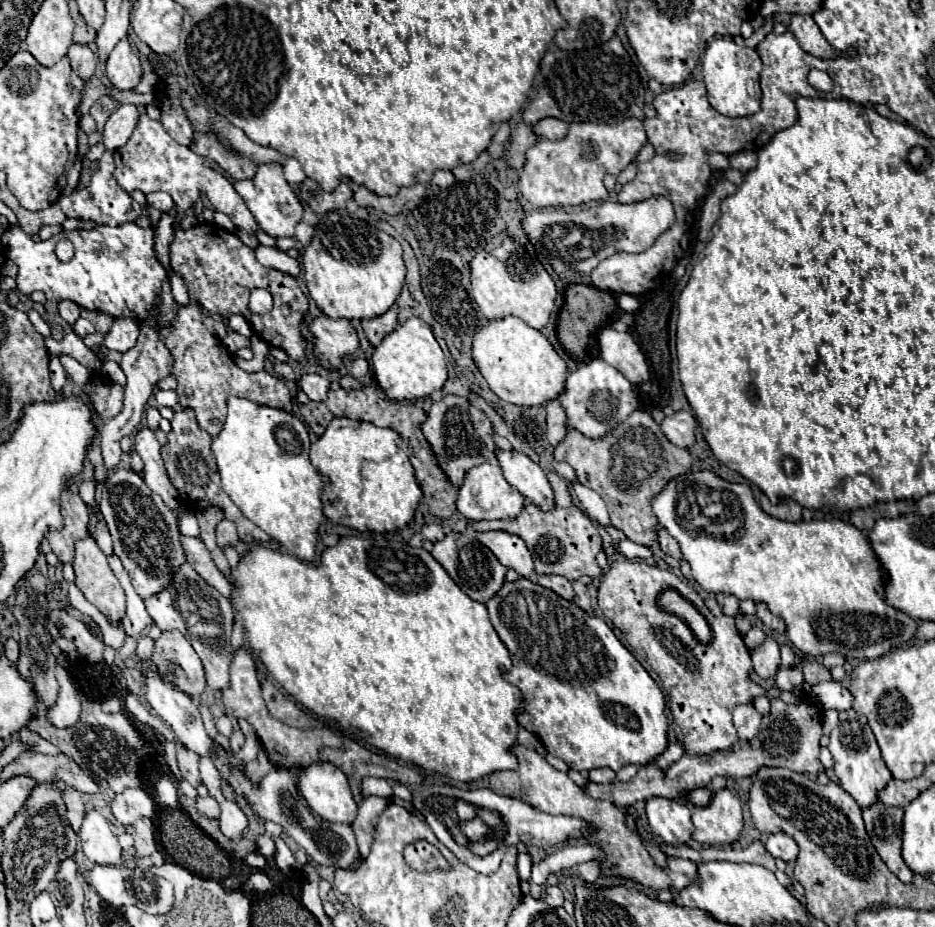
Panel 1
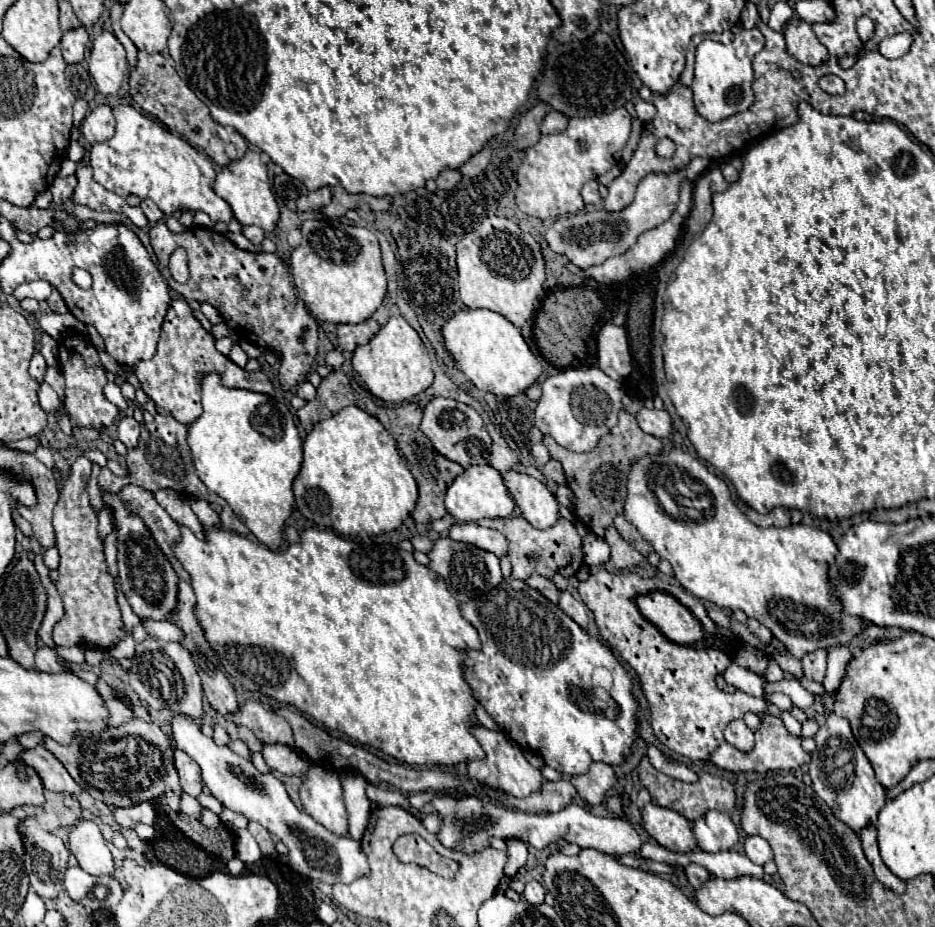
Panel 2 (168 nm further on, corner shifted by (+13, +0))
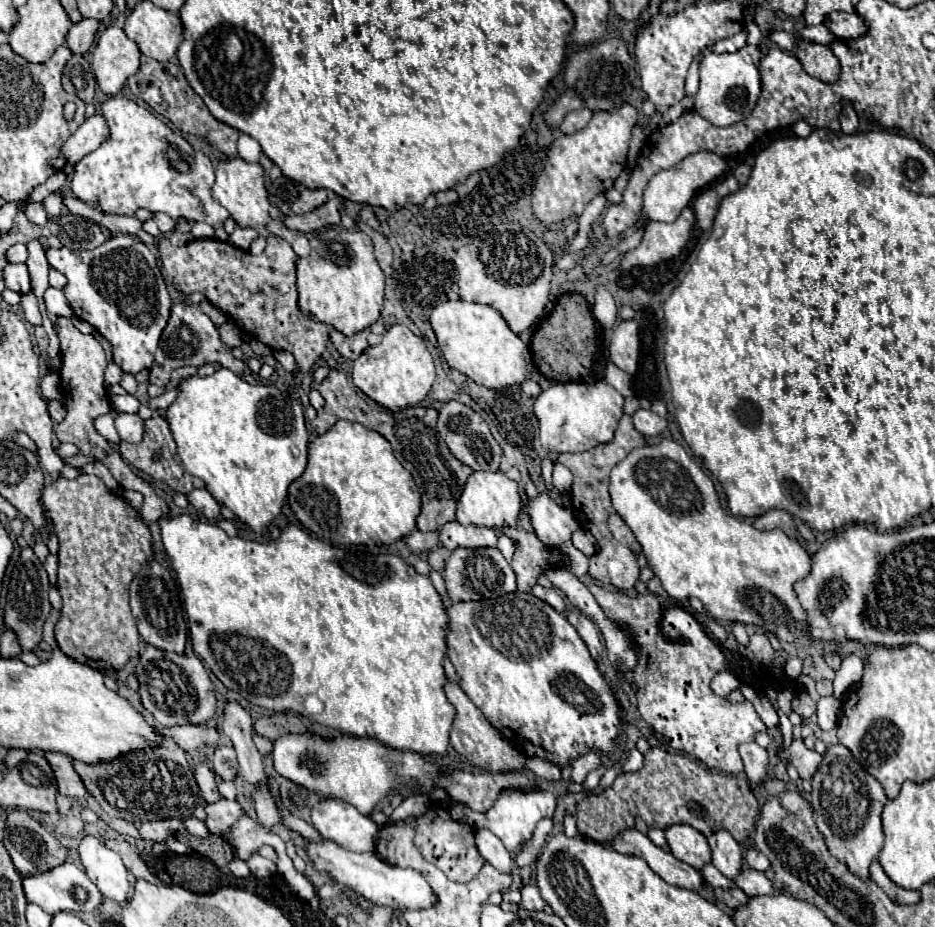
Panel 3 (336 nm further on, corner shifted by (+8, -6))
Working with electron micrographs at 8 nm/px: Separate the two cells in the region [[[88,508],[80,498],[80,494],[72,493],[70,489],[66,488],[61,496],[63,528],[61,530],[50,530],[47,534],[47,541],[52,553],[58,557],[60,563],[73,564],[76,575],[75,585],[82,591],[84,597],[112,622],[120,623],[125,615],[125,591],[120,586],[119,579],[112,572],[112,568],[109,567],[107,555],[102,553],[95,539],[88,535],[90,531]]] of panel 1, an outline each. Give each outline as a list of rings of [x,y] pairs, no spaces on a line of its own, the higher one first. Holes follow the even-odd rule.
[[[68,488],[62,492],[63,528],[50,530],[47,534],[51,551],[58,557],[60,563],[73,564],[75,544],[82,538],[87,538],[90,531],[88,508],[80,498],[80,494],[72,493]]]
[[[88,535],[87,538],[82,538],[75,544],[73,568],[76,575],[76,587],[82,591],[90,603],[99,609],[99,612],[106,615],[112,622],[120,623],[125,615],[125,591],[112,572],[112,568],[109,567],[108,561],[107,555],[102,553],[92,536]]]

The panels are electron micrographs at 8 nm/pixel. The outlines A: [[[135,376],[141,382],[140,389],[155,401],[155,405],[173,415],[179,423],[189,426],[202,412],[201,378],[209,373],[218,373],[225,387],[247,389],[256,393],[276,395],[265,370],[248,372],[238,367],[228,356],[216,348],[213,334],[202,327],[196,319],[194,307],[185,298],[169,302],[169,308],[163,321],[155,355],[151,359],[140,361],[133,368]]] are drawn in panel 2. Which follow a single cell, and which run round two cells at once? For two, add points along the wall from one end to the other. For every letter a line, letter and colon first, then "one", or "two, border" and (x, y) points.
A: one

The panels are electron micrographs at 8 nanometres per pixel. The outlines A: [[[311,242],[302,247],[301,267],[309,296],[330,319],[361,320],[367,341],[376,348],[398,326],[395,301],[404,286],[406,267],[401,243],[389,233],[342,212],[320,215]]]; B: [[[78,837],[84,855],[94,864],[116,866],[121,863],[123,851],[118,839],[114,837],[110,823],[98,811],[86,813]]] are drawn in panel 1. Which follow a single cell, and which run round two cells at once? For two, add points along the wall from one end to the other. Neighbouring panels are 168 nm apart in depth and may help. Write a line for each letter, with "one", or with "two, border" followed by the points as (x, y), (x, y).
A: two, border (394, 303), (382, 314), (361, 320)
B: one

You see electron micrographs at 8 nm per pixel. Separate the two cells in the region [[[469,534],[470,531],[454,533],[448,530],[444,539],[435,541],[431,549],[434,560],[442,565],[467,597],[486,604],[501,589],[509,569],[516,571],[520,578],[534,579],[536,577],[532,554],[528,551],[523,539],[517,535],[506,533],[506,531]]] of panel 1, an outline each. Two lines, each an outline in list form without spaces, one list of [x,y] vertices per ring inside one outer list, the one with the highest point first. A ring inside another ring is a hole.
[[[446,531],[444,539],[433,543],[431,554],[467,597],[486,604],[501,589],[509,569],[506,569],[494,553],[475,538],[474,534],[469,534],[470,531],[461,533]]]
[[[486,531],[474,533],[482,545],[488,547],[506,569],[516,571],[520,578],[536,577],[532,554],[523,539],[506,531]]]

